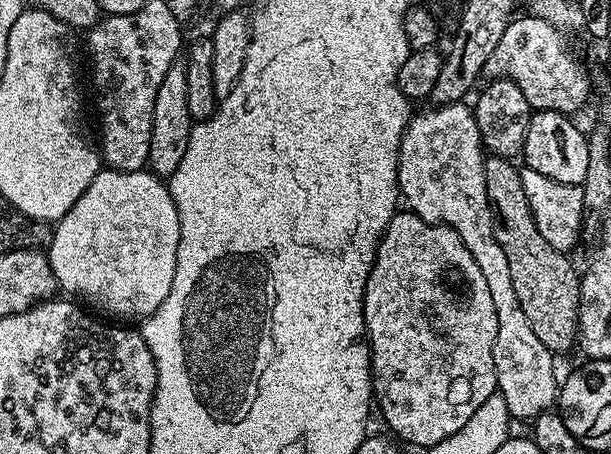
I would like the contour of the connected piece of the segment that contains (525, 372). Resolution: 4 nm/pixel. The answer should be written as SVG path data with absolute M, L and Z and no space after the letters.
M456 103L435 105L430 108L424 113L416 112L412 116L405 135L401 139L399 192L410 212L429 223L447 225L453 231L457 231L457 235L461 235L461 243L469 247L469 255L477 259L477 267L481 267L481 275L485 275L489 295L493 298L493 311L497 311L497 339L493 343L493 367L497 391L505 399L505 407L509 407L511 416L516 422L527 420L530 422L548 412L556 404L556 358L545 347L545 343L537 339L533 327L529 327L529 319L525 319L525 311L521 311L521 303L517 303L517 291L513 291L513 278L509 276L509 259L505 259L505 251L501 251L501 243L497 243L495 219L485 187L487 157L483 148L481 131L477 131L477 119L472 106L467 103Z

